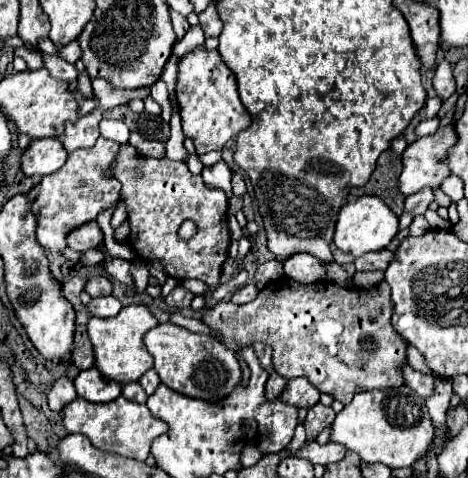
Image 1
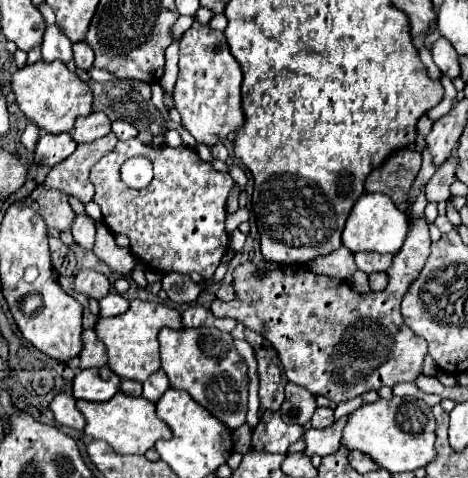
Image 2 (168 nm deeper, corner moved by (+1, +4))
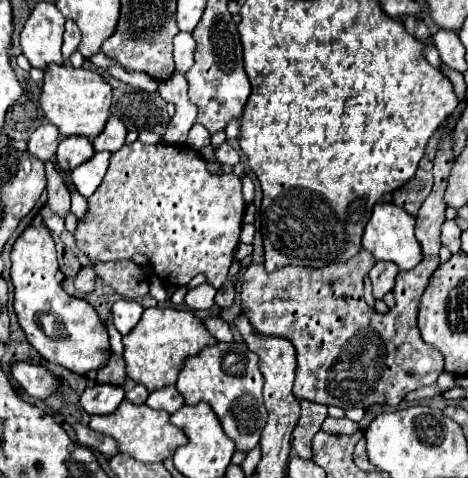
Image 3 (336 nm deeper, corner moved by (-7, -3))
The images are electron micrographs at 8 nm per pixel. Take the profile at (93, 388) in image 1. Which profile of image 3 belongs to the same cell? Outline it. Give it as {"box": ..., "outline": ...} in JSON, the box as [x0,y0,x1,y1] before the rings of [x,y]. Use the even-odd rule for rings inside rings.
{"box":[80,384,124,414],"outline":[[[94,384],[84,390],[80,404],[88,414],[112,414],[124,400],[122,386],[114,384]]]}

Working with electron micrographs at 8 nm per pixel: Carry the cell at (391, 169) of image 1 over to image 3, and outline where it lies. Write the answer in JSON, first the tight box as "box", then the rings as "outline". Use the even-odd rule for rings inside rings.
{"box":[392,168,432,216],"outline":[[[418,168],[412,180],[408,180],[402,188],[392,192],[392,202],[396,206],[404,208],[408,214],[416,216],[422,202],[430,194],[430,190],[432,190],[432,172],[426,172],[426,170]]]}

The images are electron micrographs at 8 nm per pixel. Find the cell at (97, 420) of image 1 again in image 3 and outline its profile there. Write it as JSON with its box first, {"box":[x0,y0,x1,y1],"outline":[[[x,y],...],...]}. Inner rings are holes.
{"box":[90,400,188,462],"outline":[[[124,400],[120,404],[120,408],[116,408],[116,412],[112,412],[108,416],[92,416],[90,428],[114,438],[118,442],[118,450],[122,454],[132,456],[138,462],[162,462],[166,458],[170,458],[178,446],[184,446],[188,442],[184,432],[180,428],[172,426],[168,418],[170,418],[170,414],[164,410],[152,410],[146,404],[136,406],[128,400]]]}

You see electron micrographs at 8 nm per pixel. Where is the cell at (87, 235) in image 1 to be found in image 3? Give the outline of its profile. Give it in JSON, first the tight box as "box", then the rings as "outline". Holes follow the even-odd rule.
{"box":[46,162,70,218],"outline":[[[46,162],[46,178],[48,178],[46,192],[48,192],[48,206],[50,206],[50,210],[56,216],[66,218],[68,212],[70,212],[70,192],[64,186],[62,178],[58,176],[58,172],[54,170],[52,162]]]}

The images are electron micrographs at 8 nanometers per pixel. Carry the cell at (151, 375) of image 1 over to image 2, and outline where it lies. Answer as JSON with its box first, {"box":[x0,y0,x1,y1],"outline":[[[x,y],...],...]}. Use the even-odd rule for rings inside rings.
{"box":[142,369,170,403],"outline":[[[160,369],[160,371],[156,371],[152,377],[148,377],[144,381],[144,393],[142,393],[142,397],[152,401],[152,403],[156,403],[164,395],[166,389],[170,389],[170,381],[168,381],[166,373]]]}

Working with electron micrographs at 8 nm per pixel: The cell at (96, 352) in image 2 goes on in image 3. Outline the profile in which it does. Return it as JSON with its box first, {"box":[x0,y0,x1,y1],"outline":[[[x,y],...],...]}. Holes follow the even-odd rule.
{"box":[96,354,126,386],"outline":[[[110,354],[110,360],[106,366],[98,368],[96,372],[96,382],[100,384],[118,384],[122,386],[124,384],[124,378],[126,378],[126,370],[124,370],[124,358],[120,354]]]}

